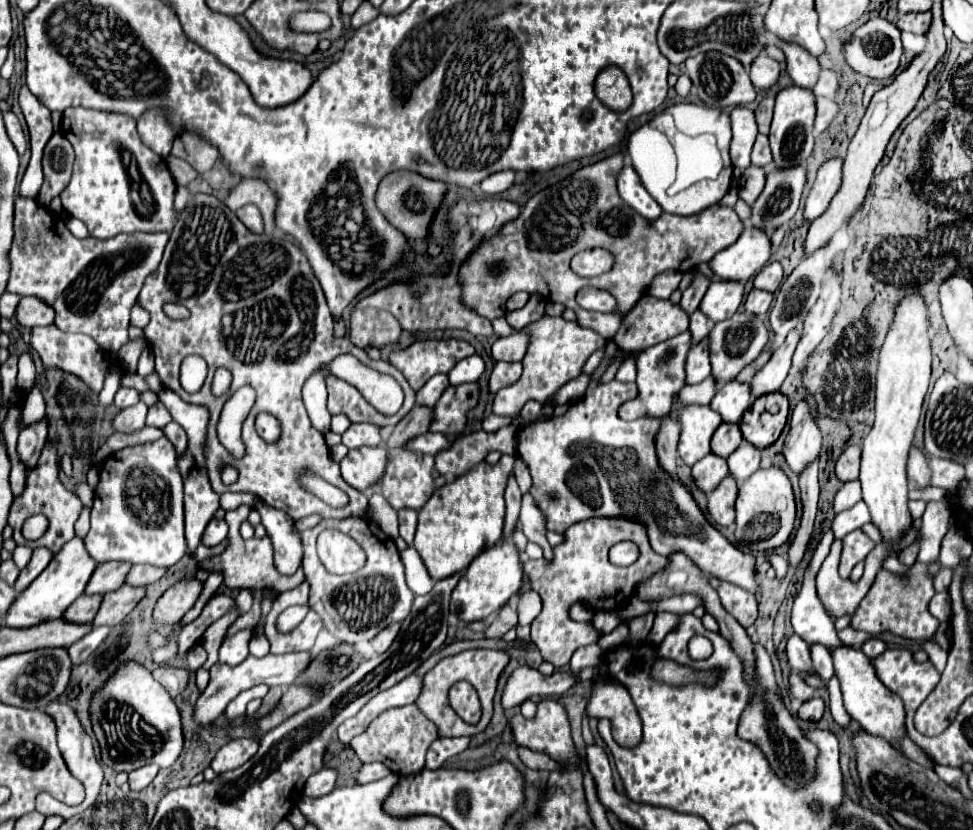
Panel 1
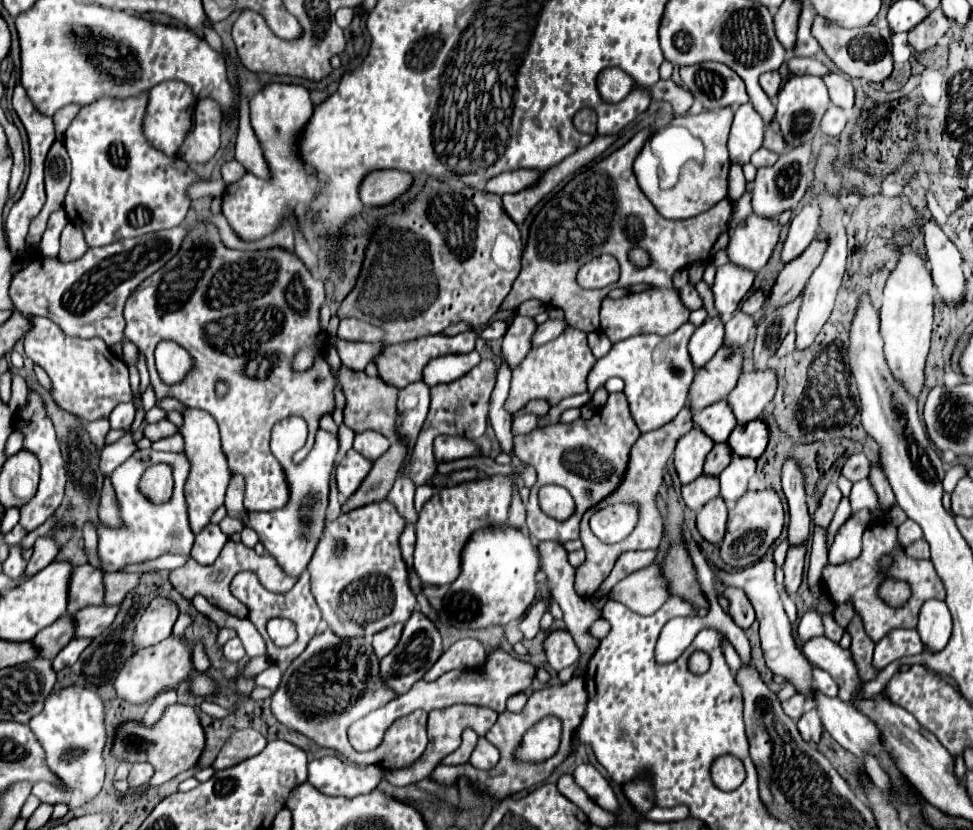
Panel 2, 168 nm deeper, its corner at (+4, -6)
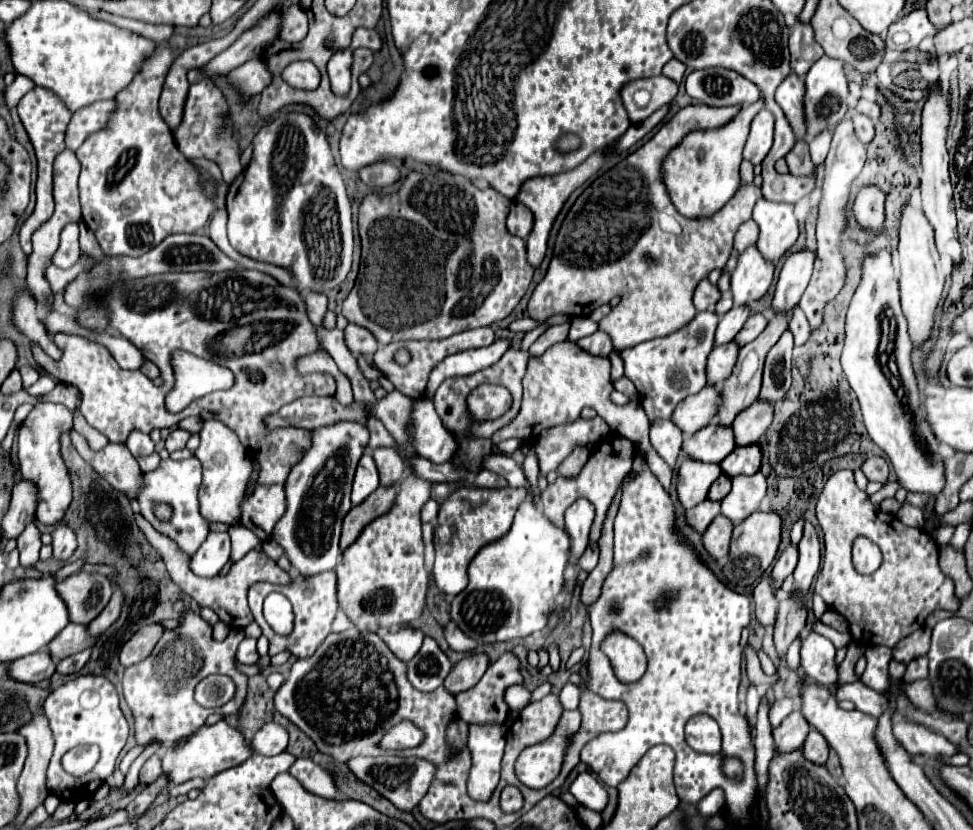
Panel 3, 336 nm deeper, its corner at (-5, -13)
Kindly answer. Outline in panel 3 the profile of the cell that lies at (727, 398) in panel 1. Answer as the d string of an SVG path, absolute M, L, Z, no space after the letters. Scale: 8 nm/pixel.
M706 425L682 443L682 453L694 461L720 463L734 447L734 433L730 427Z

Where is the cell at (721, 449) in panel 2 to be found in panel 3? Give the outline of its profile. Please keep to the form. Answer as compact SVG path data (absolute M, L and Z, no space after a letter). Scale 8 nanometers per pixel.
M720 475L720 477L712 483L712 487L710 487L710 491L708 491L708 499L710 499L710 501L722 501L728 493L730 493L730 479L728 479L726 475Z

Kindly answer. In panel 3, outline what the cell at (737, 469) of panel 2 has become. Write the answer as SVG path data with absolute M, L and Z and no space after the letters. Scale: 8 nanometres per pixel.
M760 471L752 477L732 479L732 491L722 499L722 515L728 517L732 525L738 525L748 515L758 511L764 495L766 495L766 479Z

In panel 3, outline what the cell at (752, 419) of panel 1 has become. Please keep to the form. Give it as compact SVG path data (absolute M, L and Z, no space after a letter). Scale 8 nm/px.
M736 447L722 463L720 469L726 477L738 477L738 475L754 475L760 469L760 447Z

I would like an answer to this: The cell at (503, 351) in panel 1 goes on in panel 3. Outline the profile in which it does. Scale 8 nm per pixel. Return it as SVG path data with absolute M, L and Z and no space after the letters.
M574 317L574 323L570 327L568 339L578 341L578 339L582 339L586 335L592 335L594 331L598 331L598 325L590 317Z

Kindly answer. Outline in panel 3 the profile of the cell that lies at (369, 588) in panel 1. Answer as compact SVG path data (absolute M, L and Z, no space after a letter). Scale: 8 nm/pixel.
M406 475L402 483L406 483L406 487L398 489L392 509L366 525L336 567L338 601L360 631L376 631L382 625L400 627L412 623L424 609L428 573L424 567L420 509L430 499L432 483L416 475Z

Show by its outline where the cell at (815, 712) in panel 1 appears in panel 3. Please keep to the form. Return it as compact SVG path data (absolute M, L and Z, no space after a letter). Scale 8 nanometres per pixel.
M810 731L804 745L802 745L802 753L804 753L804 759L812 761L812 763L818 763L818 765L824 765L826 759L828 759L828 743L826 739L818 733L818 731Z

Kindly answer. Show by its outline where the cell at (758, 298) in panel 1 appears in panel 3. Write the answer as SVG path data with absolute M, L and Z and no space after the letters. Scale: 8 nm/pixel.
M726 343L722 347L714 347L714 351L710 353L708 363L706 363L708 385L720 387L730 377L730 371L734 369L734 363L738 357L738 349L740 347L736 343Z

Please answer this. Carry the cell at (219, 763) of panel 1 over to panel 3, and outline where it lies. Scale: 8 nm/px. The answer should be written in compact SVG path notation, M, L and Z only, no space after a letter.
M274 721L266 723L252 739L252 747L260 755L278 755L286 749L286 745L288 745L288 731Z

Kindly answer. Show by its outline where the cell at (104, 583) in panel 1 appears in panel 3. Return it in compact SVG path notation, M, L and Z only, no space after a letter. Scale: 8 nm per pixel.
M78 571L56 583L58 595L70 611L70 621L88 625L110 601L112 583L98 573Z

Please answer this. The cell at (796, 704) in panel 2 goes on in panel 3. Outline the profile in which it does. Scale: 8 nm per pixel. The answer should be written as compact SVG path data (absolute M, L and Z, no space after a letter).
M800 711L790 713L780 723L780 727L776 727L772 733L774 735L774 749L778 753L790 753L790 751L800 749L808 731L810 731L810 725L806 723L804 715Z

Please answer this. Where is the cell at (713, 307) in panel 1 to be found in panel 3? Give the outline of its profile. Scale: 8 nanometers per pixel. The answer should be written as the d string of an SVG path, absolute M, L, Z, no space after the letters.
M754 245L746 247L746 251L738 259L738 267L732 271L734 303L736 305L752 305L754 301L758 301L768 291L772 277L774 277L774 263L768 259L762 259L762 253Z

